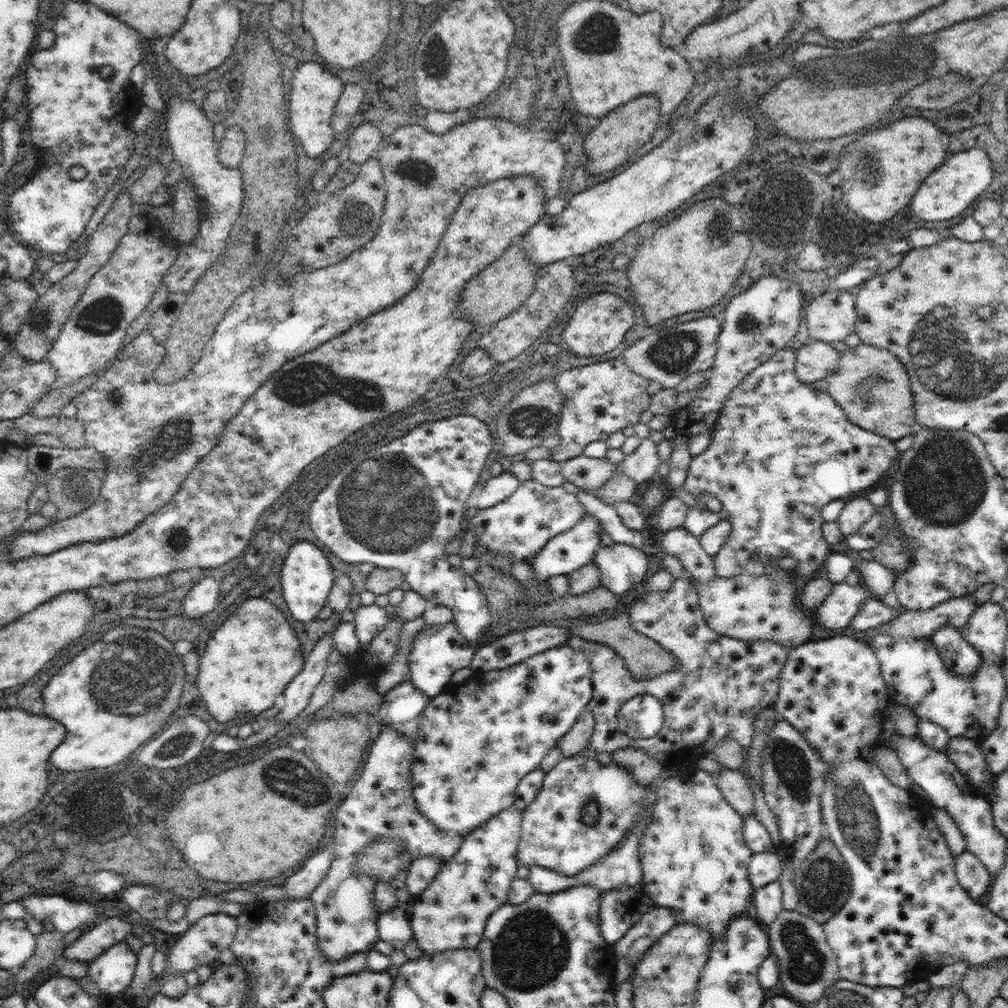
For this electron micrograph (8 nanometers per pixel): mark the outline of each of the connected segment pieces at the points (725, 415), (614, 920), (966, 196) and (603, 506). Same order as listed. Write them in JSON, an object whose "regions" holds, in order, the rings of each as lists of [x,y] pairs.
{"regions":[[[[789,346],[781,349],[728,392],[728,400],[715,422],[712,442],[704,452],[692,457],[688,466],[684,484],[688,493],[691,496],[702,491],[710,493],[704,501],[710,497],[720,500],[731,522],[728,540],[713,557],[718,577],[738,576],[744,572],[752,553],[768,553],[770,544],[782,547],[798,560],[798,566],[788,572],[791,576],[811,577],[815,570],[824,566],[826,557],[832,552],[822,532],[822,507],[832,500],[866,492],[886,474],[892,460],[900,456],[895,441],[852,424],[830,394],[798,380],[795,352],[796,349]]],[[[643,885],[606,891],[600,897],[600,932],[611,945],[618,942],[644,913],[655,906],[648,892],[644,892]]],[[[972,148],[966,152],[958,152],[950,156],[936,172],[932,172],[920,190],[916,192],[916,198],[912,200],[912,212],[914,216],[928,222],[940,222],[940,220],[950,220],[964,212],[975,198],[978,198],[986,188],[992,184],[994,178],[994,169],[990,157],[980,150]]],[[[580,492],[576,496],[576,499],[584,505],[587,514],[600,520],[600,524],[604,528],[604,533],[608,534],[614,540],[614,543],[619,542],[632,545],[639,549],[642,548],[643,539],[641,532],[628,528],[622,522],[620,516],[618,516],[615,506],[602,501],[598,497],[592,495],[585,496],[584,492]]]]}

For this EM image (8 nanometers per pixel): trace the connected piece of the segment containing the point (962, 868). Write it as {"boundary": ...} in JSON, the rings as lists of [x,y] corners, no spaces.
{"boundary":[[[966,850],[955,856],[955,875],[968,896],[982,898],[990,890],[990,872],[976,855]]]}

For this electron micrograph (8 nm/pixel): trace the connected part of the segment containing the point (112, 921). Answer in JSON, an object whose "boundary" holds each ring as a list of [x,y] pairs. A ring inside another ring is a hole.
{"boundary":[[[103,917],[92,930],[72,936],[64,945],[64,956],[89,962],[113,944],[124,941],[132,928],[121,917]]]}

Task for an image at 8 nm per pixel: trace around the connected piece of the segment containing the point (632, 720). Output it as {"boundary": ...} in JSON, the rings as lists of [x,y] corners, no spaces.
{"boundary":[[[652,695],[633,696],[619,709],[617,723],[632,740],[653,738],[663,725],[663,705]]]}

